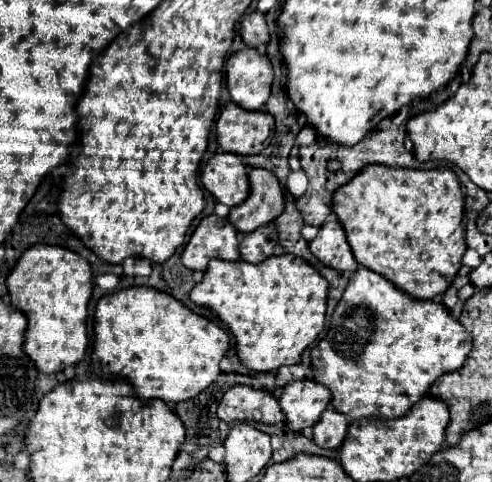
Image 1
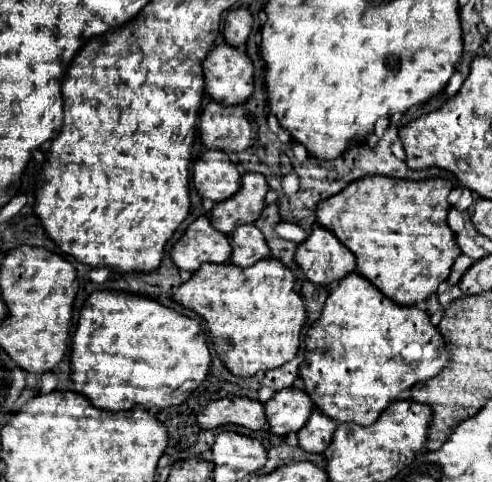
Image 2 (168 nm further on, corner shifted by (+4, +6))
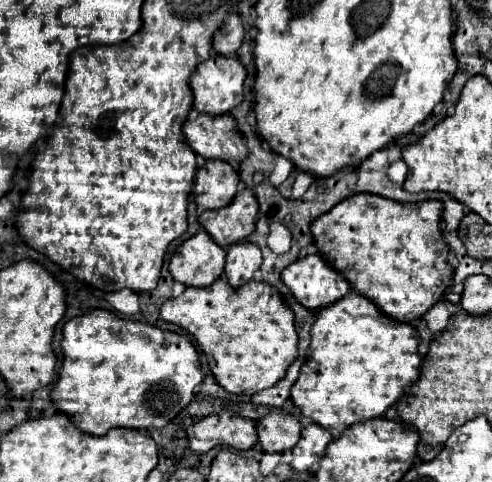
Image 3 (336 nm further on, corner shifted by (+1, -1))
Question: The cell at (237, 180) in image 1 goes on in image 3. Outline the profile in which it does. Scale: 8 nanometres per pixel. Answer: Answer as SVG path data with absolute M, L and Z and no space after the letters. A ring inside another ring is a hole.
M206 160L206 164L196 172L194 178L194 200L200 208L216 210L232 202L240 176L224 160Z

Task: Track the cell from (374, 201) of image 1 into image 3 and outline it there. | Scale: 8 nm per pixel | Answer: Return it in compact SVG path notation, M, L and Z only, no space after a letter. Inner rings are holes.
M356 194L336 204L336 208L326 212L324 216L316 218L310 230L316 248L334 264L334 268L344 274L344 278L358 294L370 298L386 316L398 322L412 322L416 318L422 318L452 284L454 268L448 262L450 246L444 242L444 234L440 228L442 210L444 204L440 200L400 204L396 200L384 200L382 196Z

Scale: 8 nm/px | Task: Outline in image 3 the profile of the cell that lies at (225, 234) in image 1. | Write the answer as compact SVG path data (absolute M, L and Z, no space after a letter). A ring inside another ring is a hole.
M200 230L188 238L170 260L170 274L186 286L204 286L218 280L224 272L226 252Z

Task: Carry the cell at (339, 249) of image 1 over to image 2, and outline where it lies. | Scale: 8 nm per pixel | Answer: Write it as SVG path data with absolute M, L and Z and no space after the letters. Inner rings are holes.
M315 227L311 231L311 235L307 237L307 241L297 247L295 263L303 269L305 277L315 285L333 285L335 281L341 281L343 277L347 277L349 273L355 271L353 253L349 253L349 249L345 245L341 245L337 241L337 237L333 237L333 233L329 233L323 227Z

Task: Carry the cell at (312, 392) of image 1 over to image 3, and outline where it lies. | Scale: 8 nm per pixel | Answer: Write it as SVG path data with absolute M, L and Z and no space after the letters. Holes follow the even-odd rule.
M274 410L258 420L258 442L264 452L286 452L300 440L302 424L296 414Z

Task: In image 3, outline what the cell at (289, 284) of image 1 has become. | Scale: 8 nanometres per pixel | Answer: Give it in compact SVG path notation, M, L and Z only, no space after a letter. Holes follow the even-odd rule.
M220 278L204 288L190 286L182 292L182 296L164 302L160 310L160 316L164 320L182 326L196 338L200 350L206 354L208 366L216 376L218 384L232 394L256 394L276 384L284 376L292 360L296 360L298 356L298 332L294 326L294 312L284 304L284 298L276 288L270 288L270 284L264 284L262 280L252 284L256 288L244 286L240 290L234 290L228 280Z

